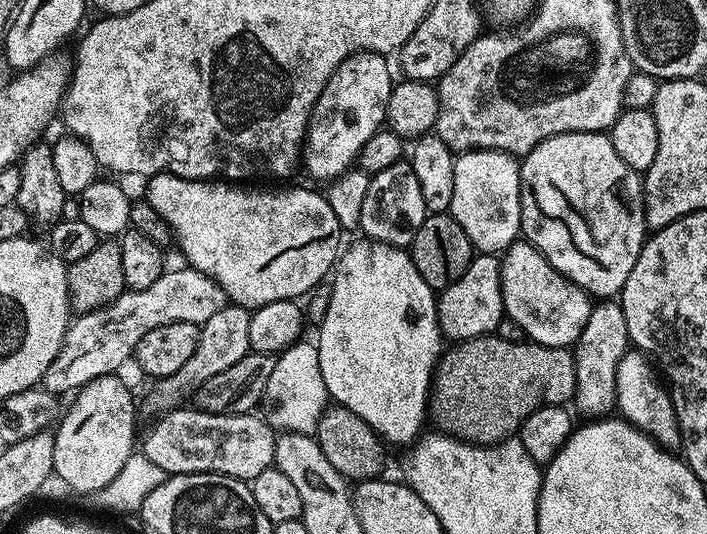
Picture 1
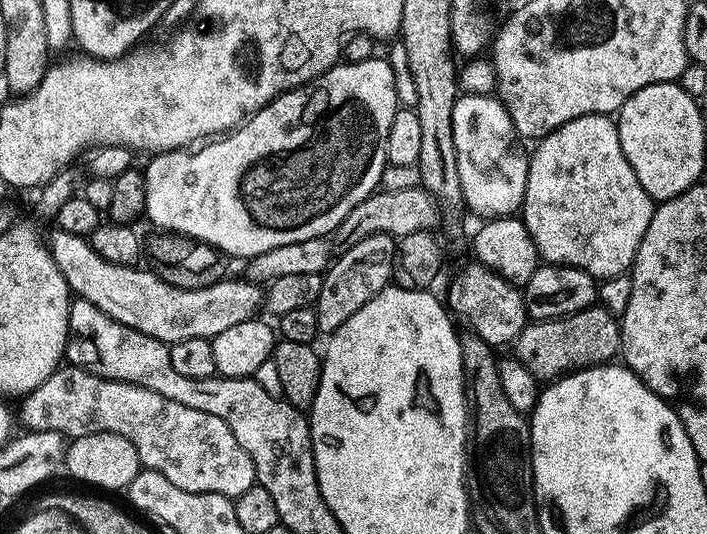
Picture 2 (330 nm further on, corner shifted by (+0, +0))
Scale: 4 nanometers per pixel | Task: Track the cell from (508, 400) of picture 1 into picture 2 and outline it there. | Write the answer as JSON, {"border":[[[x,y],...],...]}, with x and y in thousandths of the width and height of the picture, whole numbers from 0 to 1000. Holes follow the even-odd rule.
{"border":[[[853,573],[826,577],[792,599],[747,603],[727,639],[728,652],[728,672],[744,685],[760,713],[781,715],[822,689],[861,680],[877,655],[877,603]]]}

